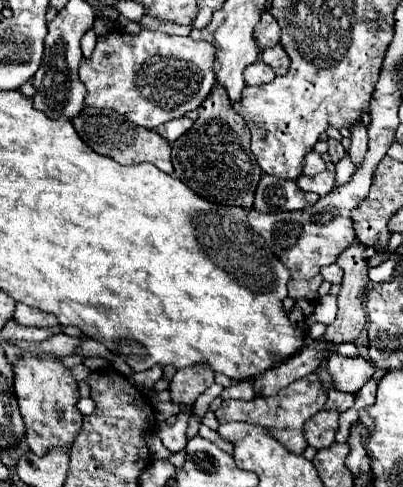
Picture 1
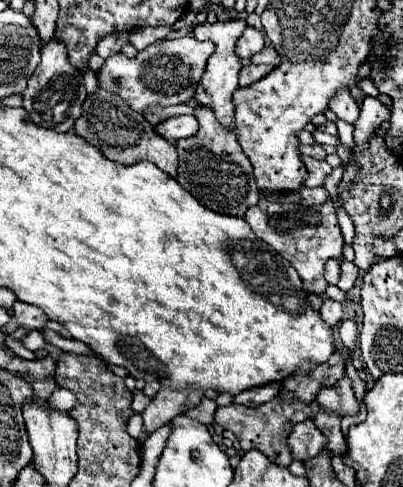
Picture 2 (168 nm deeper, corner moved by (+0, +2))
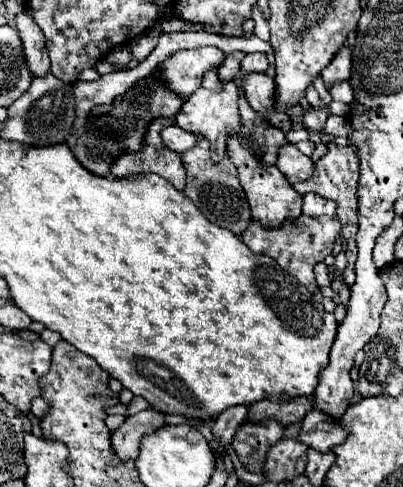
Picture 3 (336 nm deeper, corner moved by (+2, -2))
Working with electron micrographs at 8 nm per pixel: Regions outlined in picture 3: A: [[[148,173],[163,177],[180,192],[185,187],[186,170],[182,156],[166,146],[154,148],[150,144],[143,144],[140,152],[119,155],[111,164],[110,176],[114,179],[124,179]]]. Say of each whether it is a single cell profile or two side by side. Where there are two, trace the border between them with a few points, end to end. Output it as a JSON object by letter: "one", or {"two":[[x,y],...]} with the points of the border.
{"A":"one"}

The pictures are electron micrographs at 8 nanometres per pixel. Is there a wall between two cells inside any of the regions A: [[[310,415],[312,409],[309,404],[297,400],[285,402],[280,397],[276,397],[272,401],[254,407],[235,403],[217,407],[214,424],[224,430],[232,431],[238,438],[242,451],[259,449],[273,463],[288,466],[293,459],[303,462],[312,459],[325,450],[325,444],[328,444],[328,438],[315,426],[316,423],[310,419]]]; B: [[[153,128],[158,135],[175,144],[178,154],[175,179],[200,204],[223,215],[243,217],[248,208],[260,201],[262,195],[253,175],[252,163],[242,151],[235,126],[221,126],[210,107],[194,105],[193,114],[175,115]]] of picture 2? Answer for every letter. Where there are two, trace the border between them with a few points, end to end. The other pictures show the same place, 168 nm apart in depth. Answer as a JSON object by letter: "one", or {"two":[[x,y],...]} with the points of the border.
{"A":{"two":[[309,419],[298,422],[287,436],[287,444],[293,458]]},"B":{"two":[[193,114],[198,124],[197,131],[187,137],[180,138],[175,144]]}}

